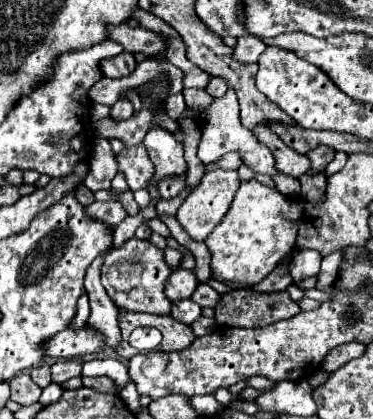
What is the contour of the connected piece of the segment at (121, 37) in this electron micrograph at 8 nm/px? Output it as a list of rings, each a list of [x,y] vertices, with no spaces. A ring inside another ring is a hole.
[[[126,23],[112,25],[112,29],[108,29],[108,39],[120,43],[130,53],[144,53],[146,57],[154,57],[166,49],[166,43],[160,35],[142,27],[130,27]]]

